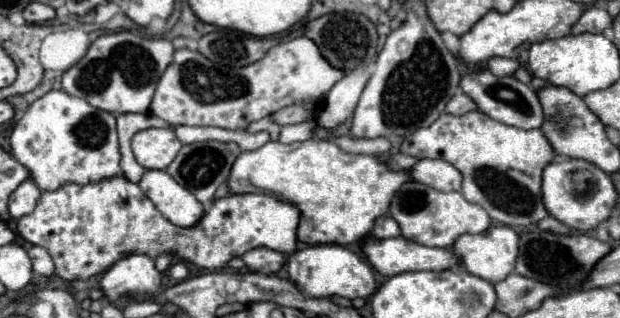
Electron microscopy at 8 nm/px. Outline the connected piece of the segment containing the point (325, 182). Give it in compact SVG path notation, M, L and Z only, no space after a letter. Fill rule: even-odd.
M306 140L294 144L282 142L266 142L262 148L252 152L242 152L234 162L230 176L228 176L228 190L230 194L248 194L248 192L266 192L276 196L278 200L286 200L300 210L300 222L296 230L298 242L304 244L340 244L348 246L352 242L362 240L370 234L374 220L386 214L386 204L390 204L390 196L398 190L398 184L404 184L408 172L394 172L384 162L374 156L364 154L348 154L342 152L334 140Z

